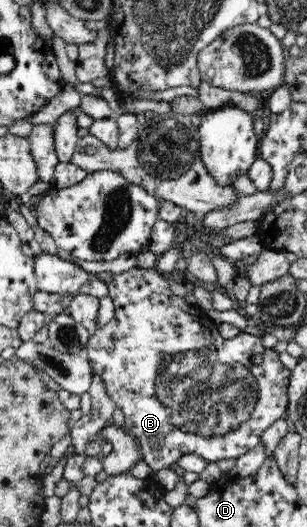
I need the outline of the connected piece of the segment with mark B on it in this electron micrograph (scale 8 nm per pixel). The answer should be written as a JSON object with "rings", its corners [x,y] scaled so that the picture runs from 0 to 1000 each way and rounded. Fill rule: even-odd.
{"rings":[[[443,505],[433,510],[401,514],[362,529],[349,550],[349,562],[362,565],[368,579],[375,579],[371,603],[336,622],[309,626],[306,634],[290,641],[274,672],[287,676],[309,712],[332,719],[349,748],[368,757],[381,774],[394,774],[404,782],[407,801],[401,812],[450,839],[456,871],[485,882],[498,896],[508,898],[541,888],[570,886],[583,869],[593,869],[603,861],[635,861],[674,873],[678,879],[700,880],[713,873],[752,869],[769,873],[779,865],[811,858],[811,854],[824,854],[831,846],[844,846],[850,825],[870,808],[883,808],[896,797],[928,793],[941,763],[935,746],[948,706],[922,694],[899,666],[857,657],[853,639],[798,634],[792,628],[762,641],[726,641],[726,638],[717,638],[707,619],[684,609],[681,600],[664,592],[651,592],[651,584],[642,579],[612,577],[599,565],[570,562],[550,548],[550,533],[541,529],[537,520],[502,507],[459,509]],[[831,670],[857,676],[850,694],[814,694],[811,681]]]}

